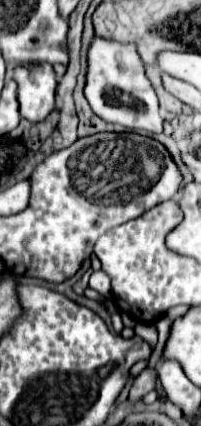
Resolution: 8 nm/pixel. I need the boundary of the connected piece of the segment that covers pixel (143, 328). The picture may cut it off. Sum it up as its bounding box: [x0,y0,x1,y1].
[134,323,157,347]

